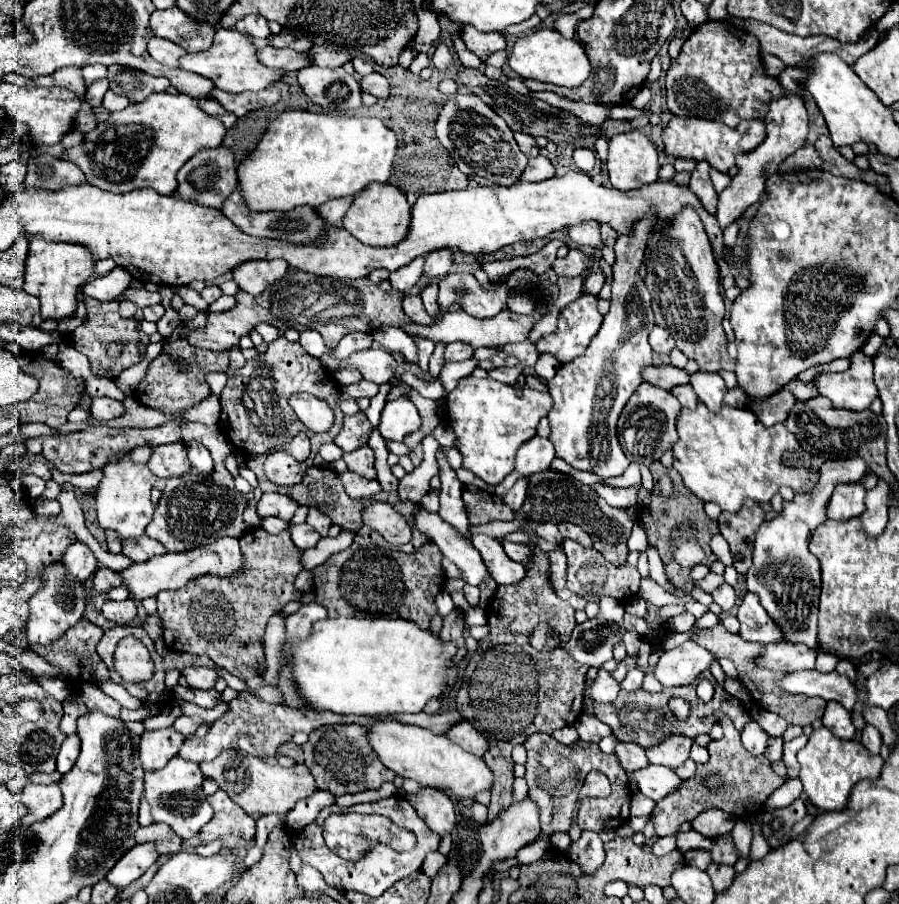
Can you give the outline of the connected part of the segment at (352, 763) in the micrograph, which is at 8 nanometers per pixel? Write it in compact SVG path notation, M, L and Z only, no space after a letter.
M323 725L309 733L305 745L295 745L287 741L279 747L279 755L293 757L297 763L305 763L315 777L317 789L329 791L333 795L361 793L367 789L379 789L385 781L393 781L395 773L387 769L367 743L367 729L361 725Z

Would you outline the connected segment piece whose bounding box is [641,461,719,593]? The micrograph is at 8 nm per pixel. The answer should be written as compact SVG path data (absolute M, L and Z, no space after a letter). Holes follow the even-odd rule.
M659 461L651 463L649 465L655 481L659 481L663 475L667 475L671 481L673 481L673 487L675 491L671 493L671 497L663 497L659 487L653 489L651 493L651 505L641 513L641 523L647 531L647 537L649 537L649 543L655 545L659 549L659 555L661 555L661 561L665 563L665 575L667 579L677 587L677 589L683 589L685 593L689 593L693 589L693 581L689 579L689 571L693 567L689 565L699 565L699 563L705 563L705 565L711 565L713 561L717 561L717 557L713 555L711 547L709 547L709 539L719 533L719 527L717 527L717 521L715 519L709 519L703 511L703 501L699 497L695 497L681 481L681 475L671 467L671 469L665 469ZM689 555L689 557L687 557ZM683 561L693 561L693 563L681 563Z

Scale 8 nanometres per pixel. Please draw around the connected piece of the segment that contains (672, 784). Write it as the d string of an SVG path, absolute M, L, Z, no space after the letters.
M649 765L647 769L639 769L633 773L639 791L653 801L661 801L665 795L671 795L679 789L681 779L675 775L673 769L663 765Z

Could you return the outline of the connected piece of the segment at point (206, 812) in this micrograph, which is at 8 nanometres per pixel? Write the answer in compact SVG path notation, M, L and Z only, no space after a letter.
M173 757L159 771L145 771L145 799L151 805L153 821L167 823L181 839L189 839L213 817L213 809L209 807L205 793L201 789L203 773L197 763L187 761L183 757Z

